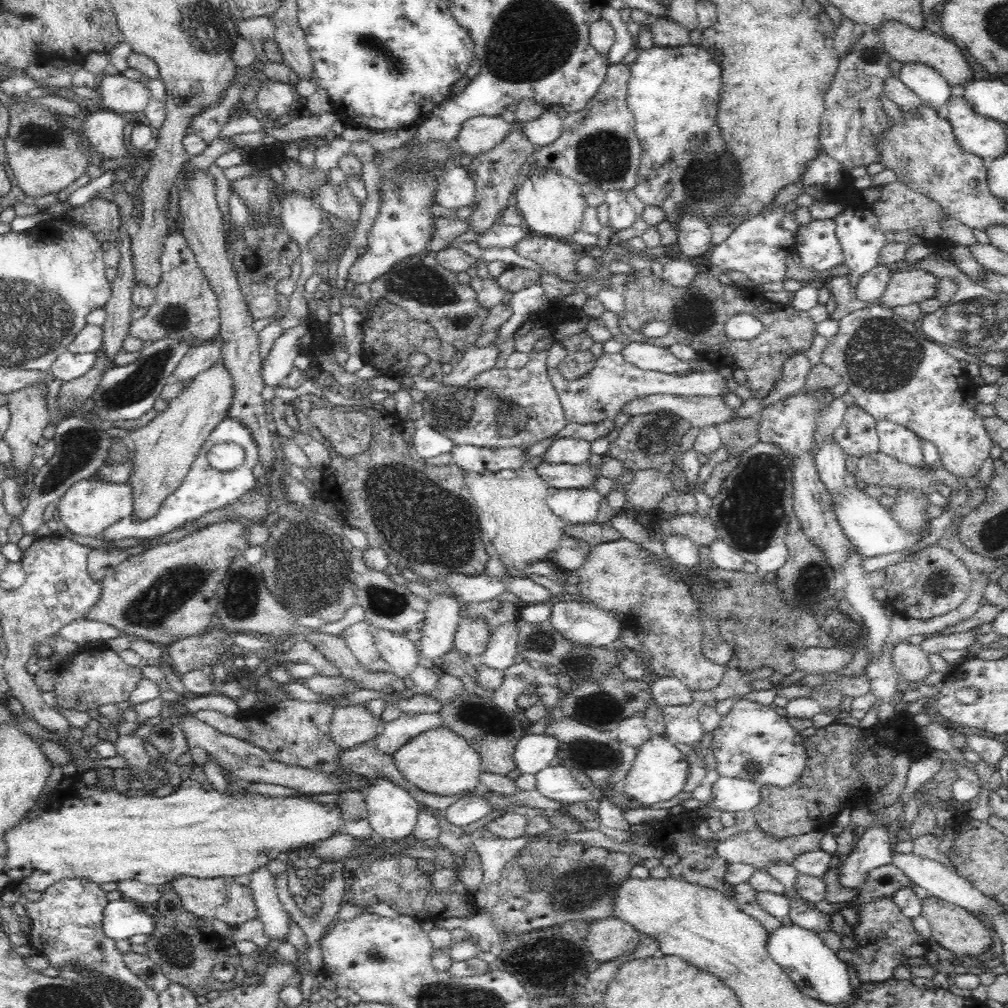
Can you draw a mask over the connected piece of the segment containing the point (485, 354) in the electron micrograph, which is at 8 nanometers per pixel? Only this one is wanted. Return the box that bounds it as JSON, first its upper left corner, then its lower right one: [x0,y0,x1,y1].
[441,343,499,385]

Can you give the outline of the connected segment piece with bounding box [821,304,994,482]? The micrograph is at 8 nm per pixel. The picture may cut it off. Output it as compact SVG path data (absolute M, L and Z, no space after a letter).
M881 304L855 310L840 319L835 340L824 348L821 362L838 373L842 382L848 385L848 392L857 407L866 415L912 430L920 439L936 446L946 470L970 482L976 478L984 460L990 457L994 443L976 410L975 393L979 381L971 379L960 362L945 349L944 345L929 341L920 330L916 331L914 323L905 321L894 309Z

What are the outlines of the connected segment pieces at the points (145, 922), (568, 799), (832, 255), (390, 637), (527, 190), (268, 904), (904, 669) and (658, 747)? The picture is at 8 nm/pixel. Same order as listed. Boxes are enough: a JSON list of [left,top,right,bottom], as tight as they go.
[[102,899,155,941],[536,765,593,804],[795,219,845,271],[373,628,419,679],[516,170,587,241],[249,868,293,942],[891,640,933,684],[623,735,688,807]]

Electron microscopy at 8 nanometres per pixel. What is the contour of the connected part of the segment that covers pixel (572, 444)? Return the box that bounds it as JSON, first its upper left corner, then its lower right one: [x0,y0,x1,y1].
[542,438,591,464]

